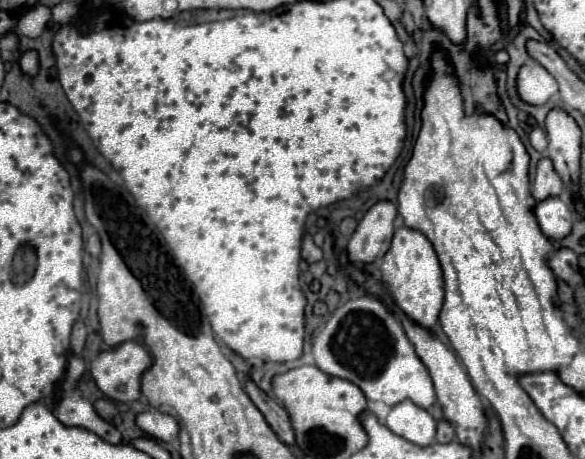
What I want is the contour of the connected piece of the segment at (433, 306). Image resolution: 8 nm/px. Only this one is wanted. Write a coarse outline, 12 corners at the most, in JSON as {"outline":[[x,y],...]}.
{"outline":[[395,231],[381,275],[401,313],[433,329],[443,273],[421,231]]}

